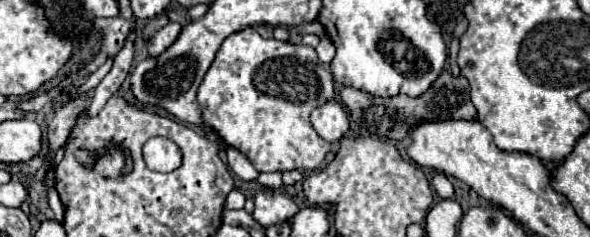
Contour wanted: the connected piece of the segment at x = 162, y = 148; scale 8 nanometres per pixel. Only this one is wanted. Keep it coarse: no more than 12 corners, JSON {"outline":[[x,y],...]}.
{"outline":[[165,137],[143,146],[149,170],[171,172],[183,162],[179,147]]}

